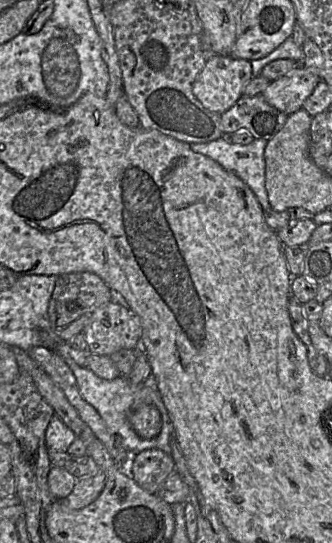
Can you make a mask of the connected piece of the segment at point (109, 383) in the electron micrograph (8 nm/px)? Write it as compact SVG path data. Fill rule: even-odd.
M58 342L56 353L59 354L73 372L78 390L82 398L90 404L102 418L111 436L119 435L122 438L120 447L132 456L147 449L160 449L170 454L171 440L173 440L173 424L162 402L161 396L152 381L138 386L132 386L127 378L120 375L112 380L105 380L95 375L87 367L79 366L70 356L70 346L67 342ZM141 404L154 405L160 412L162 426L159 434L152 439L140 438L131 428L129 414Z

